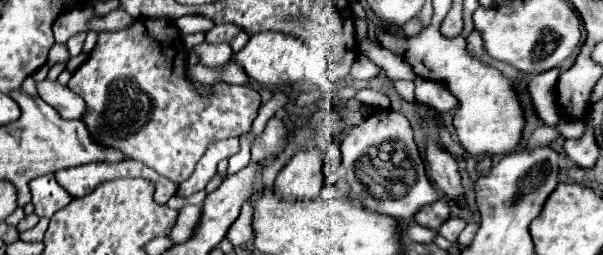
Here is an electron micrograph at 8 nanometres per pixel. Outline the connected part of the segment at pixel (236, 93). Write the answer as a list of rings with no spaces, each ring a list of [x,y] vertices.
[[[136,19],[130,29],[126,27],[114,33],[100,31],[94,51],[90,53],[88,61],[72,75],[68,89],[86,101],[86,113],[80,117],[80,121],[88,127],[96,143],[116,147],[126,157],[146,163],[170,181],[182,183],[192,175],[208,145],[248,133],[260,107],[260,95],[250,85],[216,83],[212,87],[214,93],[204,99],[196,95],[196,91],[186,83],[184,71],[186,53],[182,49],[176,27],[168,19]]]

